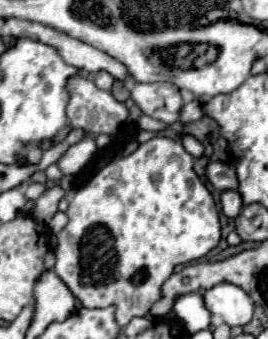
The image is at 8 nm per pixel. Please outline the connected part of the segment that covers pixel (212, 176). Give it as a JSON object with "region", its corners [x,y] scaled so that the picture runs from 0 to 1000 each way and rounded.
{"region":[[[784,475],[784,487],[769,493],[769,516],[776,534],[791,540],[791,552],[806,552],[813,563],[881,563],[888,558],[888,534],[881,534],[881,504],[858,481],[828,481],[828,475]]]}

